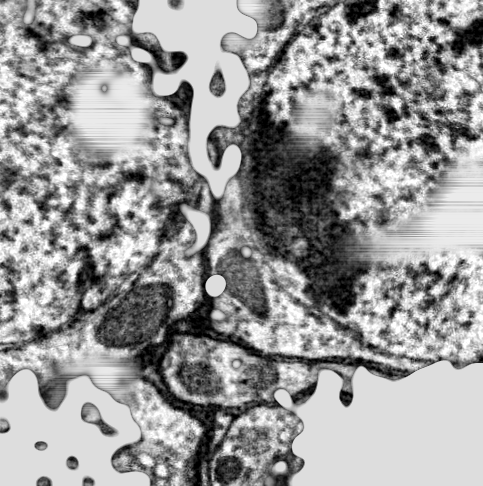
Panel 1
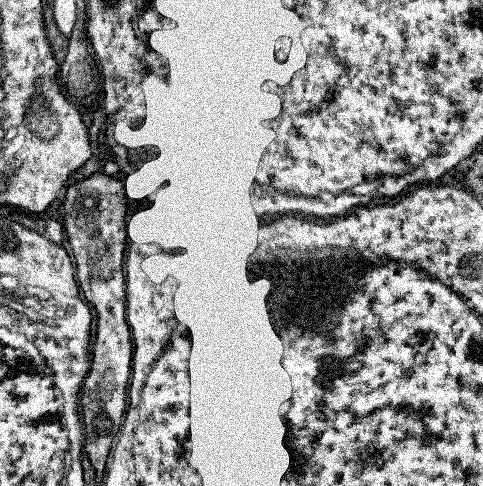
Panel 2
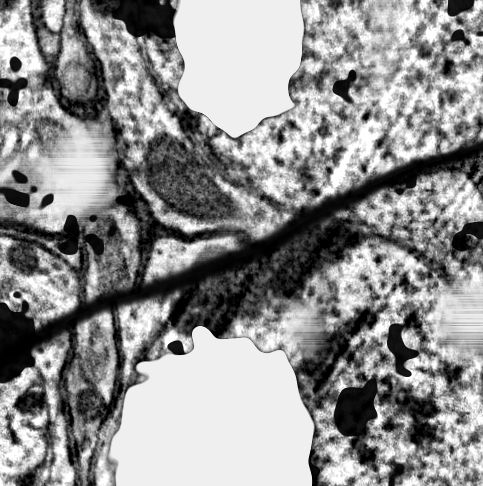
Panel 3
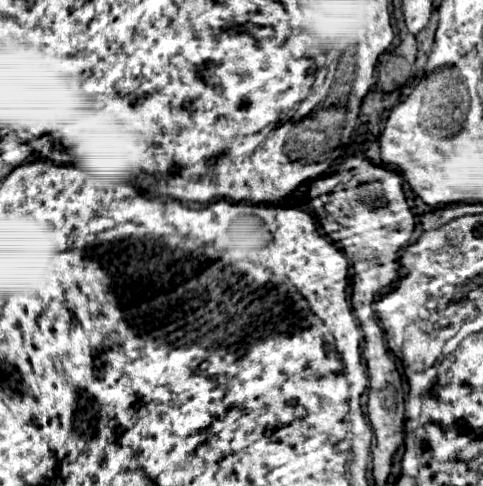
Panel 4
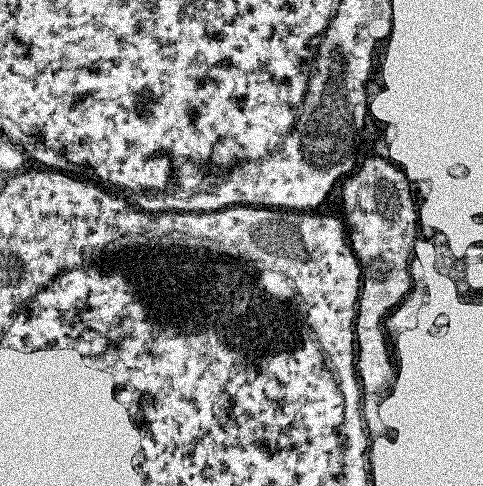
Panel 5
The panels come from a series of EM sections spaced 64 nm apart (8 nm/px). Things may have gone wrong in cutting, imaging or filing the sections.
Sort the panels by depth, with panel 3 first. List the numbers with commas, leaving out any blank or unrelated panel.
3, 2, 1, 5, 4

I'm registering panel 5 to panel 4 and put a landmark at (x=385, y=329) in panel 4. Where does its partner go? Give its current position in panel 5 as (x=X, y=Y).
(x=384, y=343)

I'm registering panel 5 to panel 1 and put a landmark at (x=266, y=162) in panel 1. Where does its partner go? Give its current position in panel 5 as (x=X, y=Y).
(x=162, y=261)

